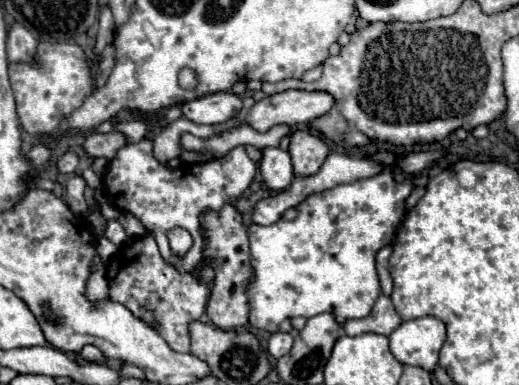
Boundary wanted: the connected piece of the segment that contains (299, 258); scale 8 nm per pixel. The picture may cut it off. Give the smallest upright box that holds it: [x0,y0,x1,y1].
[248,150,412,332]

